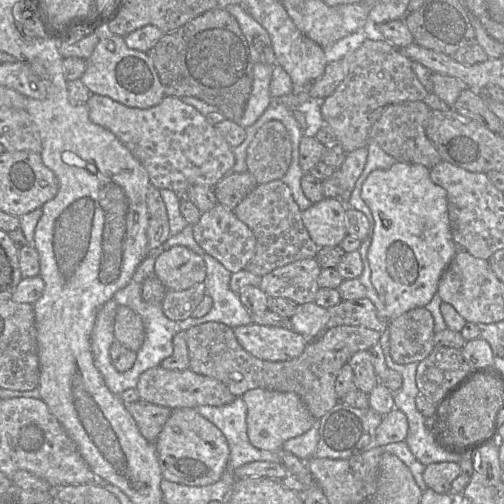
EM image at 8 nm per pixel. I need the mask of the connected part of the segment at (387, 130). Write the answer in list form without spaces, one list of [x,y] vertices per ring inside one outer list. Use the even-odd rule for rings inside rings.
[[[405,101],[389,105],[372,125],[369,132],[369,139],[375,140],[387,154],[394,157],[398,162],[422,164],[431,169],[442,161],[439,152],[425,132],[425,122],[430,116],[431,111],[429,106],[423,101]]]

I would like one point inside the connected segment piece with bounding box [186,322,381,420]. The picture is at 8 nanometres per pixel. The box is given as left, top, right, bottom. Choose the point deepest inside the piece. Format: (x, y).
(214, 351)

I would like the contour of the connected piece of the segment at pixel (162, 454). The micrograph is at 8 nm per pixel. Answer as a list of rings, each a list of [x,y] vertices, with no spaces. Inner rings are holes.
[[[195,408],[172,410],[154,446],[162,477],[189,486],[206,486],[218,481],[226,470],[230,455],[224,434]]]

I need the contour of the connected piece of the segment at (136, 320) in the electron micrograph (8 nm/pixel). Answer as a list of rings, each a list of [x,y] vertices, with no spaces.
[[[117,306],[114,317],[114,337],[126,348],[138,352],[141,348],[145,330],[141,317],[127,306]]]

